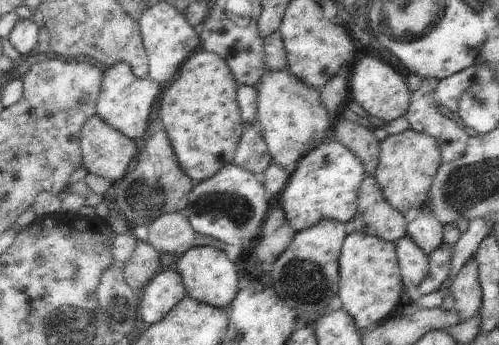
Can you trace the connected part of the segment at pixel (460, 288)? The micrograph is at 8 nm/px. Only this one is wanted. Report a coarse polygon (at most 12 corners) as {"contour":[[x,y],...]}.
{"contour":[[469,259],[451,286],[459,321],[482,306],[479,264]]}

